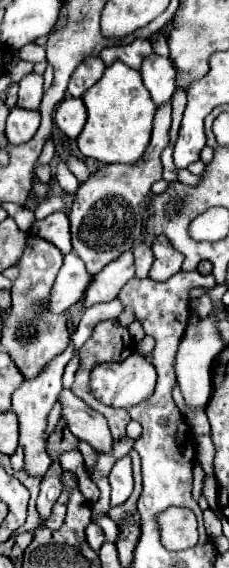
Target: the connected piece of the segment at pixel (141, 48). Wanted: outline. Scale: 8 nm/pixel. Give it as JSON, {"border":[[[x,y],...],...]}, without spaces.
{"border":[[[137,38],[137,40],[133,40],[133,42],[127,44],[127,46],[103,48],[101,60],[105,62],[105,66],[109,66],[109,64],[115,62],[115,60],[121,60],[121,62],[125,62],[127,66],[139,70],[141,60],[143,60],[145,56],[149,56],[151,52],[153,52],[151,42],[149,42],[149,40],[143,40],[143,38]]]}

